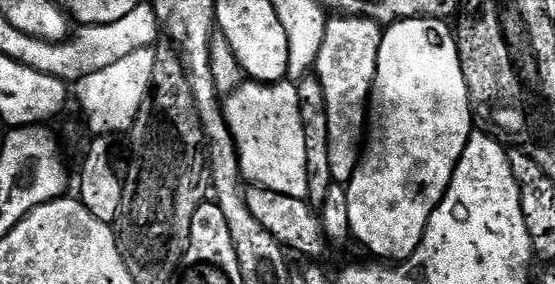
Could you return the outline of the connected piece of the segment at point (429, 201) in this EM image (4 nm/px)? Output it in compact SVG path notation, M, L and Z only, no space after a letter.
M416 18L415 20L403 20L394 22L382 33L381 47L379 48L379 60L377 71L373 81L373 93L371 105L367 111L367 137L361 151L361 163L355 168L353 179L347 184L349 191L349 203L347 208L351 211L351 234L354 239L358 238L377 260L392 260L394 263L404 263L419 248L423 240L423 232L431 220L431 212L443 200L447 188L451 184L451 176L463 156L463 148L467 148L469 139L473 137L475 127L473 124L473 109L469 107L469 93L467 84L463 80L463 68L457 51L457 40L454 31L448 21L440 18Z

